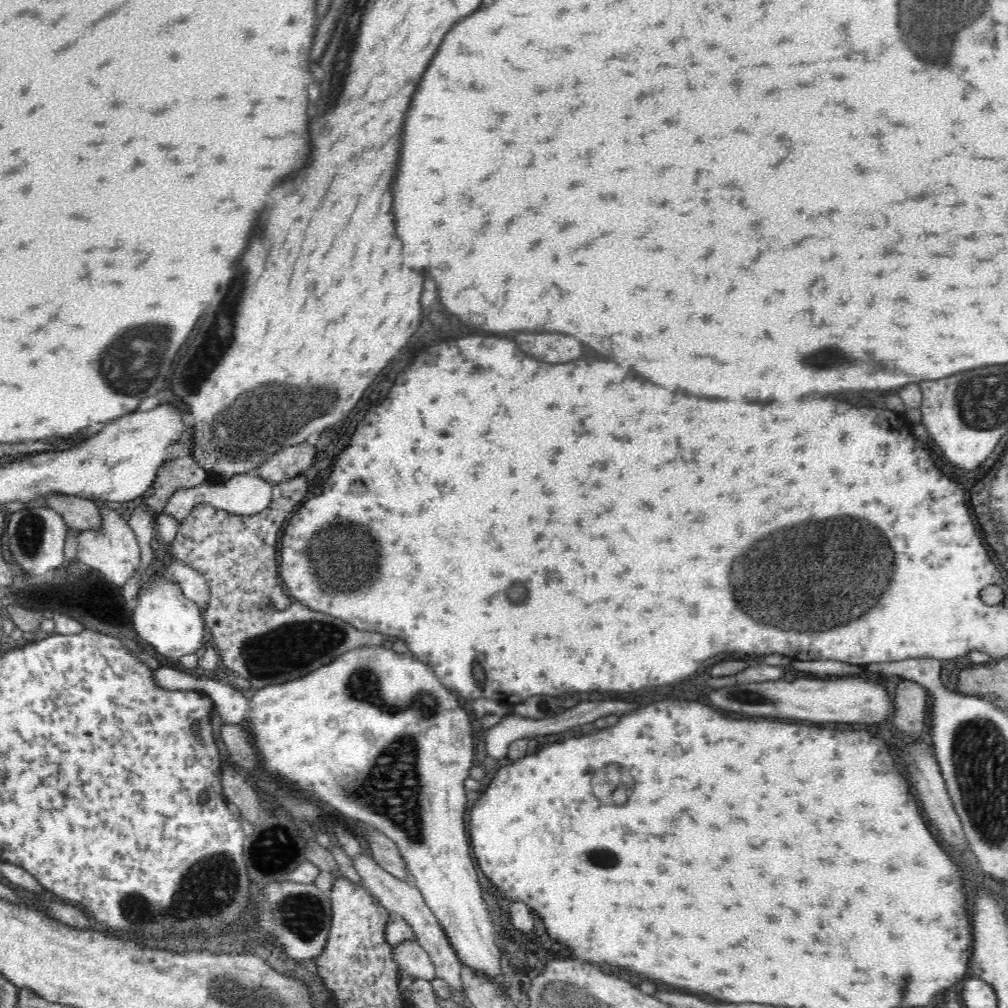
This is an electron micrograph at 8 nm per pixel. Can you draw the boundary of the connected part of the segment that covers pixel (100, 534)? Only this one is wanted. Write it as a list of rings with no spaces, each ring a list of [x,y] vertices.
[[[102,507],[102,522],[99,529],[88,529],[77,533],[79,548],[77,560],[91,569],[99,570],[106,580],[118,587],[126,584],[140,566],[140,547],[135,532],[117,511]]]

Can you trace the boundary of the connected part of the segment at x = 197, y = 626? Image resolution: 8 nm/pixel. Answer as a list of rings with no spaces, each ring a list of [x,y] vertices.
[[[156,580],[142,589],[131,617],[137,634],[152,644],[162,656],[180,658],[184,654],[195,653],[202,645],[205,625],[203,613],[195,602],[186,598],[180,585],[172,580]]]

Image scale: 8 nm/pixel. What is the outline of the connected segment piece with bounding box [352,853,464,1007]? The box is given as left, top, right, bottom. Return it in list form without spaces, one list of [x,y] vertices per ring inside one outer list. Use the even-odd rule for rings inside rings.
[[[362,854],[352,859],[352,863],[358,876],[362,879],[363,886],[368,889],[379,903],[388,909],[394,916],[402,918],[414,930],[414,940],[430,955],[434,969],[436,969],[436,977],[446,981],[450,985],[450,1000],[464,1007],[462,1002],[462,983],[460,978],[461,965],[460,957],[456,955],[454,947],[450,945],[444,928],[439,924],[436,916],[424,902],[422,893],[418,887],[408,881],[402,881],[396,876],[386,872],[378,863],[376,863],[370,854]]]

